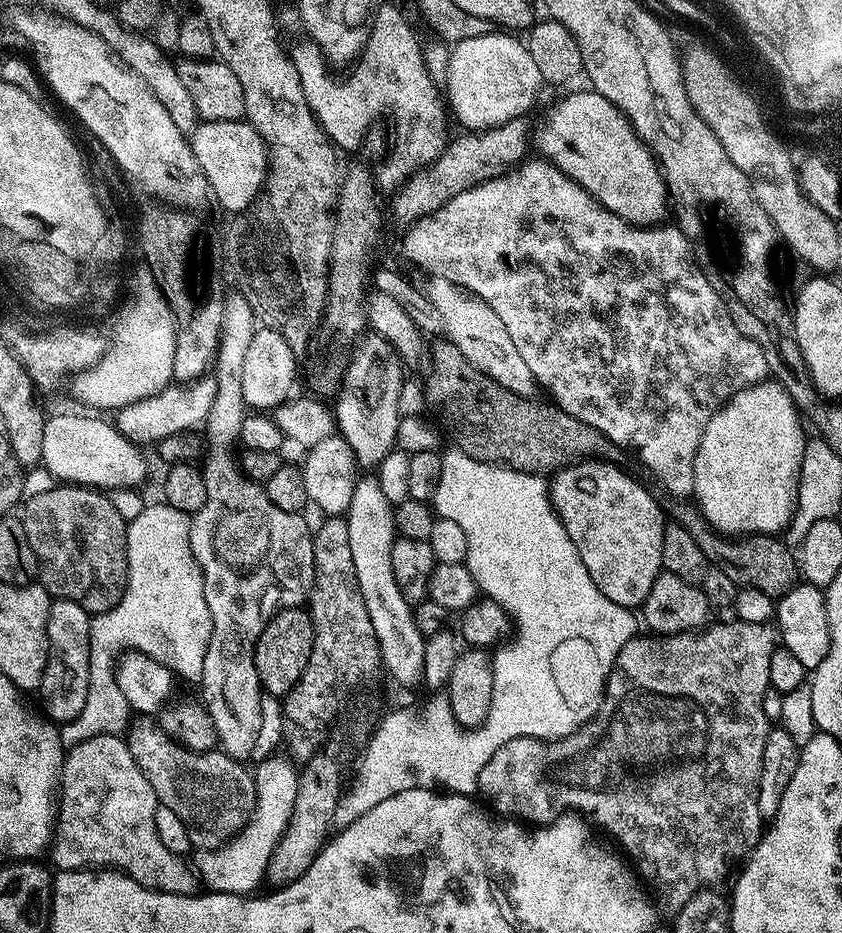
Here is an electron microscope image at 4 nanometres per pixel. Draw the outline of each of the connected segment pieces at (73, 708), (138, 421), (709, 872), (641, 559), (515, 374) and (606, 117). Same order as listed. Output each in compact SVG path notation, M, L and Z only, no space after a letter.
M53 599L48 615L48 661L42 674L42 682L38 689L38 697L44 703L42 712L47 719L63 726L78 714L82 714L82 706L86 706L86 690L90 686L90 626L92 616L78 602Z
M197 383L194 387L169 386L162 389L157 396L151 396L145 400L139 400L137 404L131 404L119 409L115 413L114 423L117 430L131 440L137 446L145 446L153 440L159 442L167 436L178 436L187 433L188 428L196 428L207 421L210 414L210 406L214 402L214 387L211 383Z
M733 619L731 623L712 622L703 631L679 632L676 636L659 634L633 636L630 642L626 642L626 646L622 646L622 650L618 650L618 658L614 662L612 673L608 676L608 685L604 688L604 701L600 703L599 712L574 734L564 736L560 740L539 740L523 736L506 742L492 755L490 762L482 766L477 780L478 792L493 804L491 807L501 817L515 818L532 826L549 824L557 816L569 810L591 818L597 825L600 823L617 840L615 843L634 861L635 871L641 881L654 893L655 903L661 909L664 907L669 914L679 912L682 906L686 906L686 902L690 902L695 892L720 886L716 884L723 882L728 867L736 863L739 865L741 861L751 856L762 835L762 821L758 810L758 782L762 774L762 749L766 746L770 727L770 721L762 711L762 698L770 687L768 682L770 658L778 647L778 632L771 623L755 624L737 619Z
M581 460L574 464L569 464L567 468L560 469L550 480L550 499L552 508L556 512L556 517L562 522L562 526L566 530L566 534L570 534L570 542L574 542L574 546L578 550L578 554L582 558L582 566L586 566L586 570L590 574L590 578L594 578L594 586L598 586L598 590L602 590L602 594L606 594L606 598L610 598L610 602L614 602L623 608L633 610L639 609L644 603L646 594L650 594L650 586L654 586L654 578L658 578L662 571L662 534L666 517L662 509L656 505L656 500L635 480L632 476L627 476L620 469L621 465L616 462L606 460Z
M433 277L431 282L429 288L426 288L426 295L439 315L441 335L457 346L475 369L493 378L500 386L519 396L533 397L538 390L536 379L530 372L530 366L523 361L513 338L507 333L502 318L472 292L440 277Z
M594 90L568 96L548 116L548 126L541 136L540 148L545 157L574 182L578 182L606 210L637 226L660 226L665 223L670 193L664 173L652 149L636 135L632 123L610 101Z

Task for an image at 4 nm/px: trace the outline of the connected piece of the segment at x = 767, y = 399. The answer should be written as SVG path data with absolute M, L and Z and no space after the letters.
M769 378L742 389L710 418L694 458L694 504L717 533L732 538L749 534L771 536L783 533L792 523L806 443L804 428L796 411L798 405L788 389L783 383Z

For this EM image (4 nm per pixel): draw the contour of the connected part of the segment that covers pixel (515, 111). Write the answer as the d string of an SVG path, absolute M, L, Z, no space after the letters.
M489 32L453 45L446 68L446 100L453 117L474 132L521 119L532 106L543 80L527 45L506 32Z

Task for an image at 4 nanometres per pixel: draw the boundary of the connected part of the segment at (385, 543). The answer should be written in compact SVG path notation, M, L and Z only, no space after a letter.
M373 473L361 475L345 513L358 588L366 605L365 619L372 621L378 638L380 660L385 673L400 686L414 688L423 683L426 638L418 630L413 607L406 602L394 578L390 553L396 539L395 509Z

